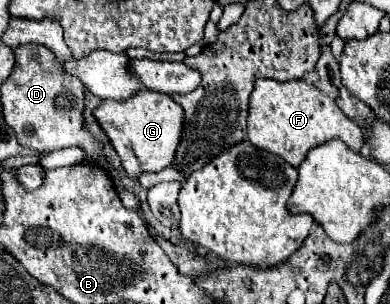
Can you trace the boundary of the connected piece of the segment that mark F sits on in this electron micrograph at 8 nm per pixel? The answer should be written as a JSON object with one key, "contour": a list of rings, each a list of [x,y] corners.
{"contour":[[[258,78],[250,94],[250,114],[248,114],[248,140],[272,154],[282,156],[292,166],[298,166],[310,148],[324,144],[326,140],[338,138],[348,144],[350,150],[358,152],[364,144],[362,130],[352,122],[326,94],[306,80],[278,82],[272,78]]]}

